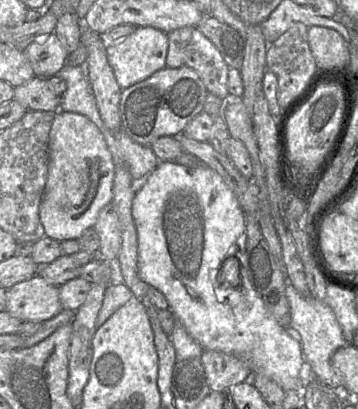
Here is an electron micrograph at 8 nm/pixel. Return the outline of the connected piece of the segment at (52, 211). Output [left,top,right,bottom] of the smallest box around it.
[39,111,115,242]

